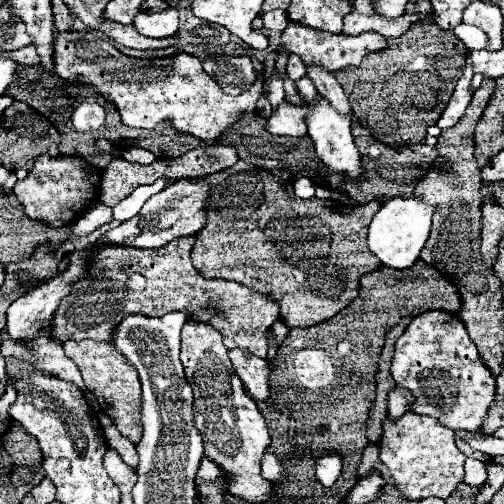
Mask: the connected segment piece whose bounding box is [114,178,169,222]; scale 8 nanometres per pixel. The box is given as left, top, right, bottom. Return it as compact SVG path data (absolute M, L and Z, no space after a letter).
M160 178L154 184L142 185L140 188L136 188L128 198L124 198L118 206L114 206L114 220L118 220L118 222L130 220L144 206L144 202L150 196L162 191L168 183L168 178Z

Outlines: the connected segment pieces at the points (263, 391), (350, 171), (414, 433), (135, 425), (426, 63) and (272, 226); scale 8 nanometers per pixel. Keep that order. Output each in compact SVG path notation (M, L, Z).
M230 350L228 356L230 356L230 362L232 362L236 374L244 382L244 386L248 388L250 396L254 400L268 400L268 396L270 396L268 362L250 354L248 350Z
M316 96L312 100L312 110L306 114L304 122L308 126L308 134L312 136L314 140L314 148L316 148L316 154L318 158L332 170L338 170L338 172L344 172L348 176L344 176L344 180L358 180L362 176L362 170L360 170L360 154L358 154L358 148L354 146L354 136L350 134L350 126L352 126L352 114L342 114L338 112L336 108L332 108L332 104L322 98L322 96Z
M406 412L398 420L384 420L380 438L380 460L392 472L398 490L410 498L438 496L448 498L452 490L464 480L464 460L466 456L454 444L454 430L442 426L436 418L422 416L416 412Z
M68 340L68 342L64 342L64 352L68 358L72 358L78 364L84 384L100 402L102 412L114 420L114 424L122 436L126 436L130 442L138 444L142 438L142 422L140 422L142 390L140 390L140 380L138 380L136 368L126 358L116 358L116 348L110 342Z
M436 22L412 24L400 38L388 38L384 52L364 56L360 66L336 70L334 76L344 88L352 112L364 128L372 128L372 136L392 148L424 144L426 128L434 126L452 98L454 86L464 72L468 58L466 46L456 38L454 30L442 30Z
M238 160L234 166L204 178L210 188L208 222L192 248L192 264L204 278L224 278L260 290L280 306L280 318L288 328L308 328L320 324L344 310L360 292L360 276L380 268L366 244L366 232L380 202L368 202L360 208L348 208L336 200L302 200L292 190L292 180L282 180L268 170Z

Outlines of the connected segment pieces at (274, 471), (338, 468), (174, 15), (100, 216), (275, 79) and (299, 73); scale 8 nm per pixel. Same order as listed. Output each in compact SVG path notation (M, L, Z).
M264 454L264 460L262 460L262 476L266 480L270 480L270 482L276 482L276 484L282 484L284 482L284 478L286 478L284 466L280 464L280 460L274 454Z
M326 452L316 462L316 478L324 488L330 488L342 474L342 456L338 452Z
M166 8L156 14L146 14L140 12L134 20L134 26L140 34L150 36L150 38L166 38L176 34L178 30L178 10L176 8Z
M96 204L94 208L90 208L84 216L80 216L70 232L70 238L82 238L88 236L90 232L98 230L100 226L112 222L112 208L104 206L104 204Z
M278 68L272 70L270 82L268 82L268 100L272 104L272 108L276 108L276 104L280 104L284 100L284 86L282 86L282 74Z
M290 54L288 58L288 64L286 64L286 74L290 80L298 80L306 74L306 64L300 60L300 56L296 54Z

